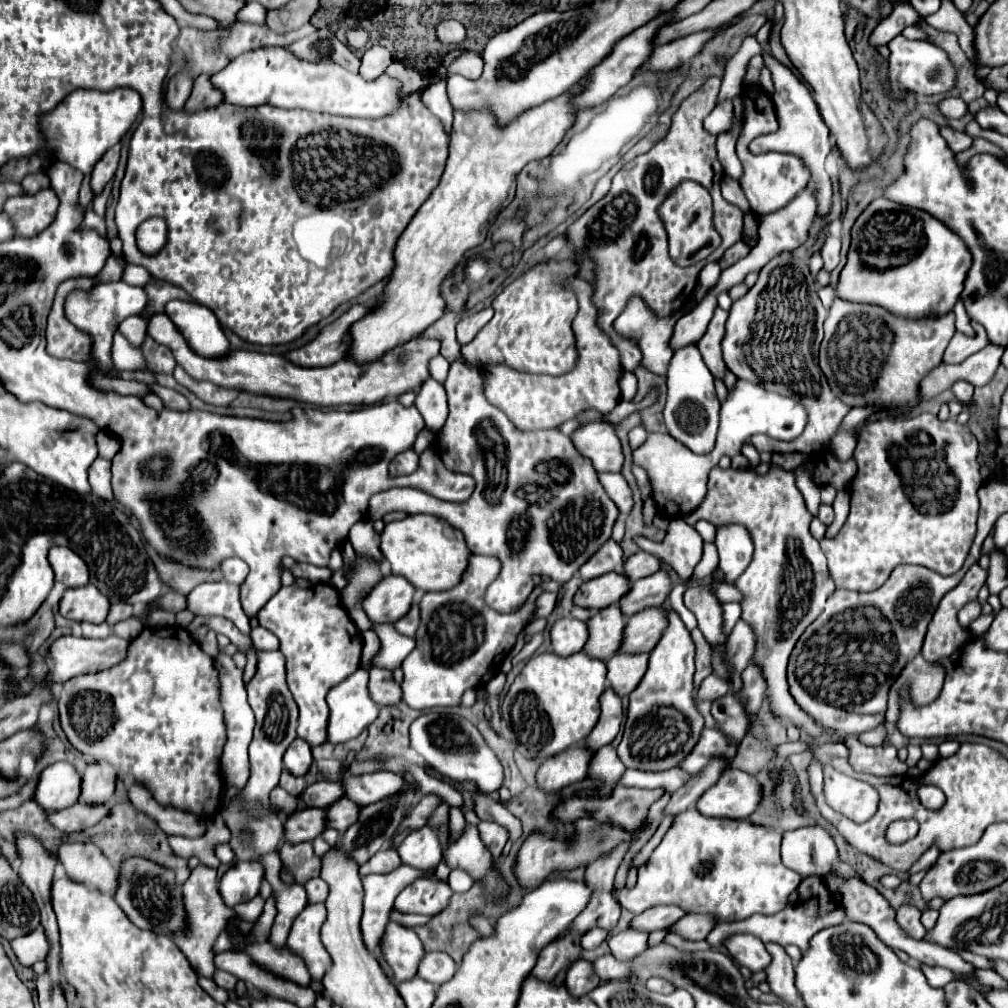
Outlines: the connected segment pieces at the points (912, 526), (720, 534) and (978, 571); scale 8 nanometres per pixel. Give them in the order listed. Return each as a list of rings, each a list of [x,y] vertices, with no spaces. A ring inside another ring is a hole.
[[[920,413],[918,417],[910,417],[910,419],[878,419],[878,421],[872,421],[868,423],[860,437],[858,437],[858,445],[856,445],[856,451],[854,451],[854,461],[858,465],[858,473],[856,477],[852,479],[850,487],[852,487],[852,507],[850,507],[850,515],[844,523],[844,527],[838,531],[836,537],[822,537],[820,539],[820,547],[822,547],[822,553],[826,555],[828,559],[828,569],[830,569],[830,577],[834,579],[836,587],[838,589],[850,589],[850,591],[874,591],[878,587],[884,585],[884,581],[890,577],[892,569],[896,565],[902,565],[902,563],[912,563],[912,565],[924,565],[924,567],[930,567],[942,575],[952,575],[956,573],[968,551],[970,551],[970,545],[974,541],[974,533],[976,533],[976,517],[978,517],[978,497],[976,497],[976,491],[978,487],[982,485],[982,475],[980,475],[980,467],[976,463],[976,455],[978,455],[978,441],[976,437],[970,433],[970,429],[966,425],[958,425],[956,421],[948,419],[948,421],[938,421],[936,415],[930,415],[930,413]]]
[[[728,523],[716,527],[716,547],[720,563],[718,567],[726,575],[726,583],[732,583],[752,561],[754,545],[750,531],[744,525]]]
[[[978,563],[976,565],[972,565],[968,571],[966,571],[966,575],[964,575],[964,579],[960,581],[960,585],[956,587],[956,589],[952,589],[950,593],[946,593],[946,597],[940,601],[940,605],[938,605],[938,609],[936,609],[936,613],[934,613],[934,617],[932,617],[932,621],[930,621],[930,625],[928,625],[928,633],[926,633],[926,641],[924,641],[924,647],[922,647],[922,657],[926,659],[926,661],[940,661],[940,659],[946,659],[946,657],[950,657],[952,653],[956,653],[960,647],[964,647],[968,641],[970,641],[970,631],[968,629],[962,629],[960,625],[958,625],[958,619],[956,619],[956,615],[958,615],[958,611],[968,603],[968,601],[974,601],[976,597],[978,597],[978,591],[982,589],[982,585],[984,585],[984,581],[986,581],[986,569],[982,569]]]

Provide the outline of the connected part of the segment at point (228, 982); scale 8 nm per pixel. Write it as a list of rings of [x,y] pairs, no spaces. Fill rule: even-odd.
[[[216,971],[214,981],[216,981],[220,987],[224,987],[226,991],[232,991],[232,989],[236,987],[236,983],[238,983],[238,977],[234,977],[234,975],[226,973],[226,971]]]

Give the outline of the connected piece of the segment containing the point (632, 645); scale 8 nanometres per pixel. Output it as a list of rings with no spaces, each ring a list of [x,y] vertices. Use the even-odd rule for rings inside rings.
[[[662,607],[646,609],[642,613],[636,613],[634,617],[628,617],[618,653],[626,655],[650,653],[658,643],[664,627],[666,627],[666,611]]]

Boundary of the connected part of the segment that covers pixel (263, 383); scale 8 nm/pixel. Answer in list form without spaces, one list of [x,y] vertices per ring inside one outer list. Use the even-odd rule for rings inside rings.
[[[166,313],[152,315],[152,319],[148,321],[148,335],[156,343],[170,347],[178,365],[182,365],[184,371],[194,379],[204,379],[220,387],[240,389],[248,393],[262,393],[266,389],[268,397],[294,399],[294,401],[302,401],[302,403],[310,403],[318,407],[374,405],[374,403],[380,403],[384,397],[398,397],[406,391],[414,391],[428,379],[428,361],[440,353],[438,339],[414,337],[414,341],[408,341],[406,345],[400,345],[398,349],[392,349],[386,355],[386,363],[374,361],[358,369],[358,363],[344,359],[330,367],[306,369],[306,367],[292,365],[282,355],[256,353],[256,351],[246,351],[246,349],[228,351],[222,357],[206,359],[190,349],[190,345],[186,343],[186,339],[182,337],[182,333],[176,329],[176,325],[170,321]]]

